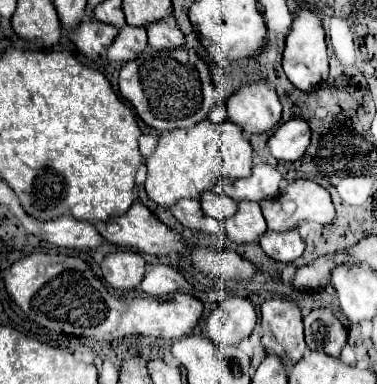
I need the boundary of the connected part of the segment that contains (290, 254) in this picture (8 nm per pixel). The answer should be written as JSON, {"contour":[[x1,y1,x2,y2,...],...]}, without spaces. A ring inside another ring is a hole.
{"contour":[[295,229,265,231,259,237,259,245,269,257,273,257,275,261,285,261,285,263,295,261,305,251,305,241]]}

